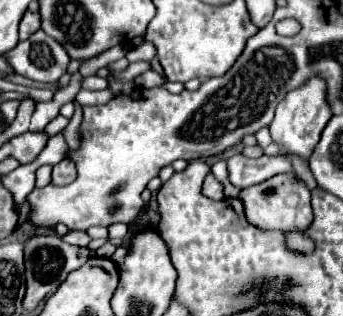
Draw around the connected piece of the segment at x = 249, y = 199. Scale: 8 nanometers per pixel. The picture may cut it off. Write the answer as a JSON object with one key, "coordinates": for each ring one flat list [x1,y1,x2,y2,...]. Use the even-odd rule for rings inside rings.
{"coordinates":[[292,172,290,174,278,174,270,180,244,188,240,192,240,200,246,208,246,218,250,224,262,228,262,230,284,230,288,236,290,248,296,248,298,252,312,252,314,244,310,238,302,234,302,230,308,228,312,222,312,208,310,208,310,190,302,180,298,180]]}

